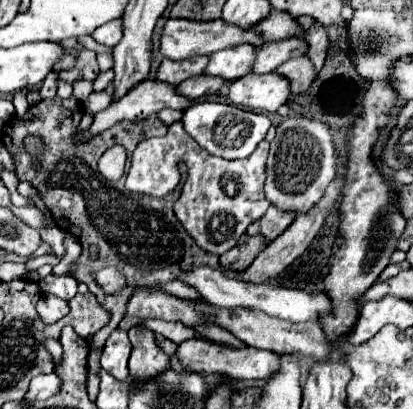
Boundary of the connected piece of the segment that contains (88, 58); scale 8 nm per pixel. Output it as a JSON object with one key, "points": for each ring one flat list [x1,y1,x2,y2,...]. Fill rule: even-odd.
{"points":[[82,48,76,52,74,68,62,70,58,76,60,76,60,80,66,80,66,82,74,82,78,78,92,82,98,76,98,72,100,70,98,70,98,62,96,62,96,52]]}

